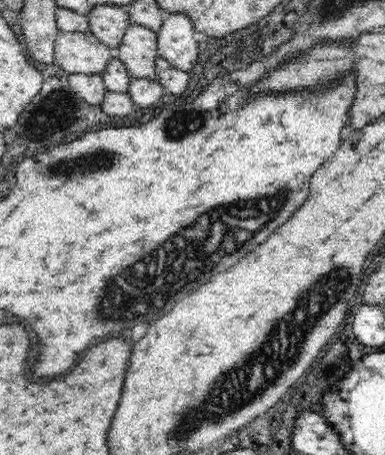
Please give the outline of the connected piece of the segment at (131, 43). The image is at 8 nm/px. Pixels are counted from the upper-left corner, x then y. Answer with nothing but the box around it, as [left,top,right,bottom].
[118,24,159,80]

